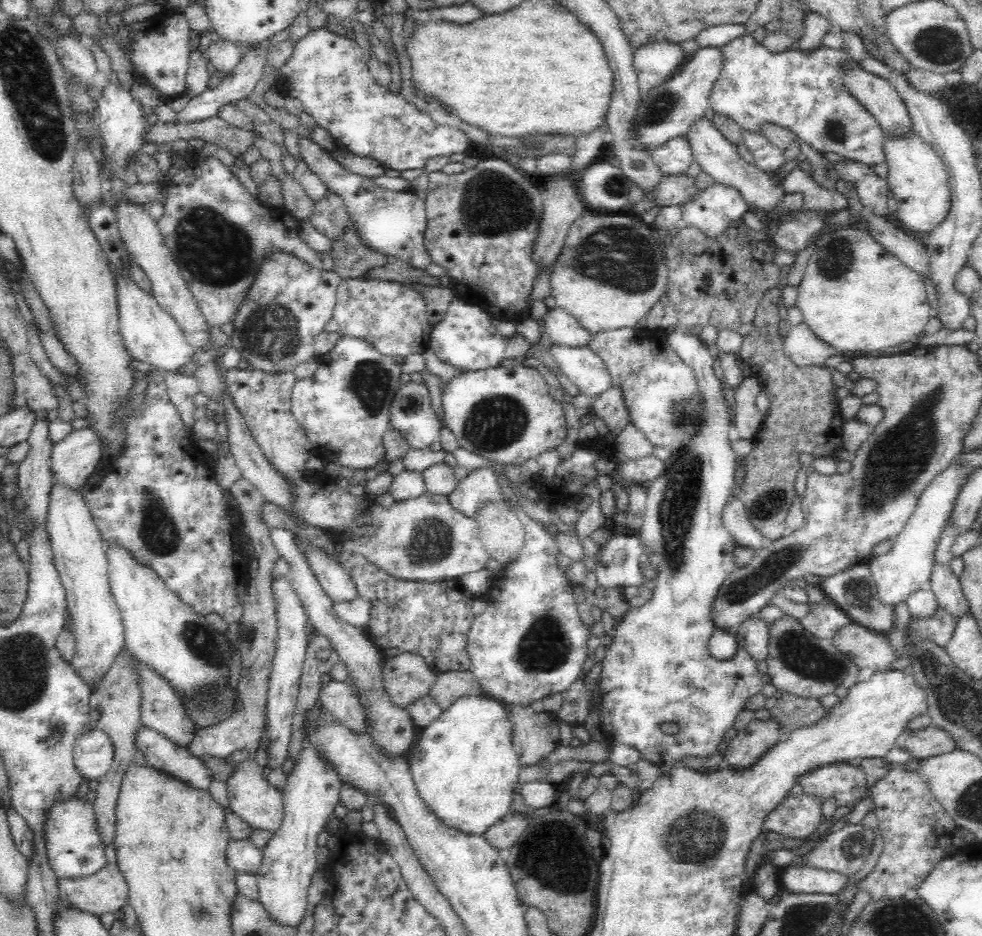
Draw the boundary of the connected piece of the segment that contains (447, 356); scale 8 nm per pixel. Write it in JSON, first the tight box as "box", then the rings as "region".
{"box":[429,297,530,373],"region":[[[454,297],[443,317],[432,324],[429,348],[442,362],[454,366],[460,373],[468,370],[484,370],[500,364],[525,359],[530,352],[530,341],[516,331],[511,336],[502,336],[492,324],[491,315],[481,306]]]}

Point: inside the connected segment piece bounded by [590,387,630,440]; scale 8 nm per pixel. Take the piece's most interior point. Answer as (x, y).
(610, 406)

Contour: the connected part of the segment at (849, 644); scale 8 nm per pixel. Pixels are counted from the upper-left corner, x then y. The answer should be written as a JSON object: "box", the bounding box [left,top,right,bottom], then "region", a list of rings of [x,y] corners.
{"box":[831,622,897,672],"region":[[[851,622],[846,626],[843,626],[832,638],[831,643],[844,654],[847,654],[854,664],[857,664],[859,668],[872,668],[874,672],[888,671],[894,660],[897,660],[897,654],[893,646],[890,644],[887,635],[874,632],[869,628],[862,626],[861,624]]]}

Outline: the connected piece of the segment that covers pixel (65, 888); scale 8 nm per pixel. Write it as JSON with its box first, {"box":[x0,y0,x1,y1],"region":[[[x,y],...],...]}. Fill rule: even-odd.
{"box":[57,863,129,915],"region":[[[106,863],[102,870],[89,877],[57,877],[57,885],[62,905],[94,915],[120,910],[129,895],[128,883],[117,863]]]}

